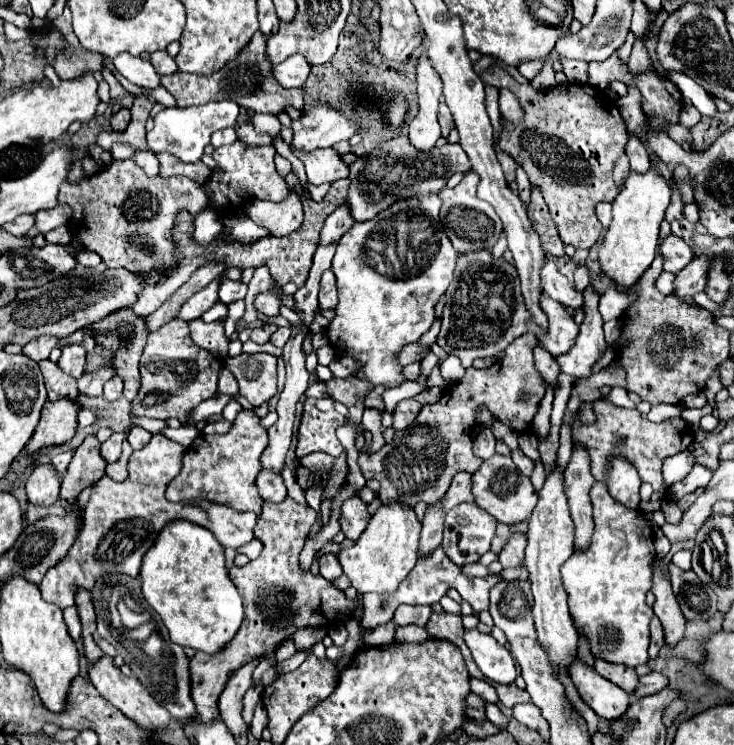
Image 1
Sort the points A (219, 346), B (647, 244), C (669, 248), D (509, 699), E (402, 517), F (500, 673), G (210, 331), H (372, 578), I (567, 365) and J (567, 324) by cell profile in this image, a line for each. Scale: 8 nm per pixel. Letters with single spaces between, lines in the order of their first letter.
A G
B
C
D
E H
F
I
J

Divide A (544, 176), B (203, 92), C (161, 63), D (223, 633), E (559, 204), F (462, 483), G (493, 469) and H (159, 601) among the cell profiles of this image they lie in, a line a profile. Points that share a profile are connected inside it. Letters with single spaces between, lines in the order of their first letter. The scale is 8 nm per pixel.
A E
B
C
D H
F
G

